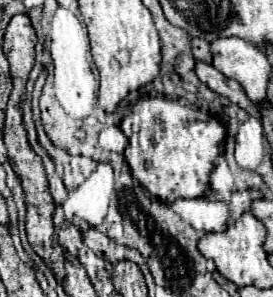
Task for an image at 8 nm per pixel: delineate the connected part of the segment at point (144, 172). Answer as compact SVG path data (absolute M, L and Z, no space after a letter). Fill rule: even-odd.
M140 98L130 106L120 128L128 136L128 148L124 152L126 162L152 196L168 204L178 198L200 198L206 194L214 160L226 136L226 128L218 118L180 100Z

